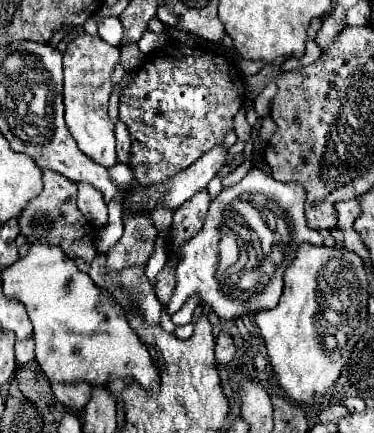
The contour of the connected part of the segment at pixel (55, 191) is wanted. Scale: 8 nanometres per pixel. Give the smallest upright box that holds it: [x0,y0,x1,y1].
[18,171,98,263]

